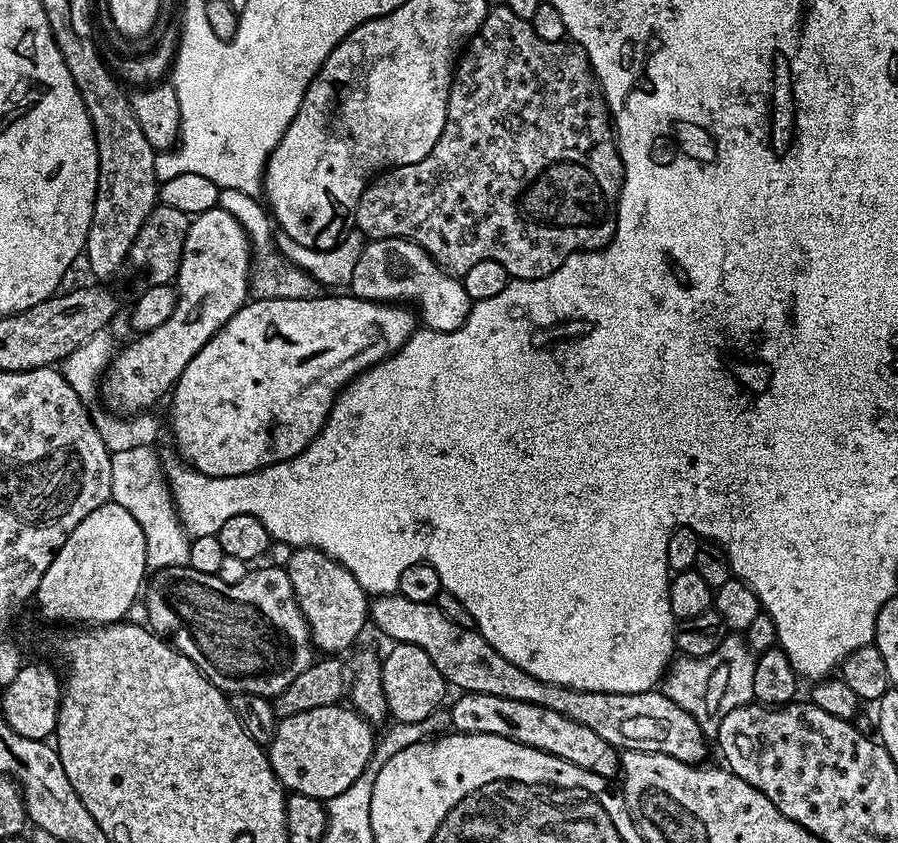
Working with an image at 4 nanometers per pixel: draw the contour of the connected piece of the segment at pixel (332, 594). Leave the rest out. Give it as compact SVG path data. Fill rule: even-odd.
M292 548L286 567L298 606L308 623L312 643L324 654L344 654L370 620L370 596L334 558L317 548Z

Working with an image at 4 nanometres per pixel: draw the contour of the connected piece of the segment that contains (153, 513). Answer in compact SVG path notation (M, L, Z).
M151 446L113 452L111 456L111 501L125 507L142 526L146 536L146 558L149 571L157 572L176 565L186 566L191 539L180 524L180 516L164 477L163 465Z

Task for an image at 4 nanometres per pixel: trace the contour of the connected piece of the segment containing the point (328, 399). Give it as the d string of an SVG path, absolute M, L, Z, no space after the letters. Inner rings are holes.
M351 294L249 299L190 358L190 366L176 381L171 393L175 447L187 463L207 476L241 476L294 458L324 429L339 392L367 368L393 356L417 328L417 313L400 302L363 300Z

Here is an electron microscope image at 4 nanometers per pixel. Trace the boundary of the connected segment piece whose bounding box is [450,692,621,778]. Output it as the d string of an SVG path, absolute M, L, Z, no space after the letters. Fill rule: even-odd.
M466 692L457 697L450 704L452 728L457 732L498 734L502 738L510 738L519 744L542 750L546 754L554 754L566 762L574 762L574 766L582 766L582 770L590 770L599 776L612 778L620 772L621 753L618 749L606 742L606 738L594 734L590 726L582 726L566 718L566 714L558 714L558 710L548 710L546 706L481 692Z

